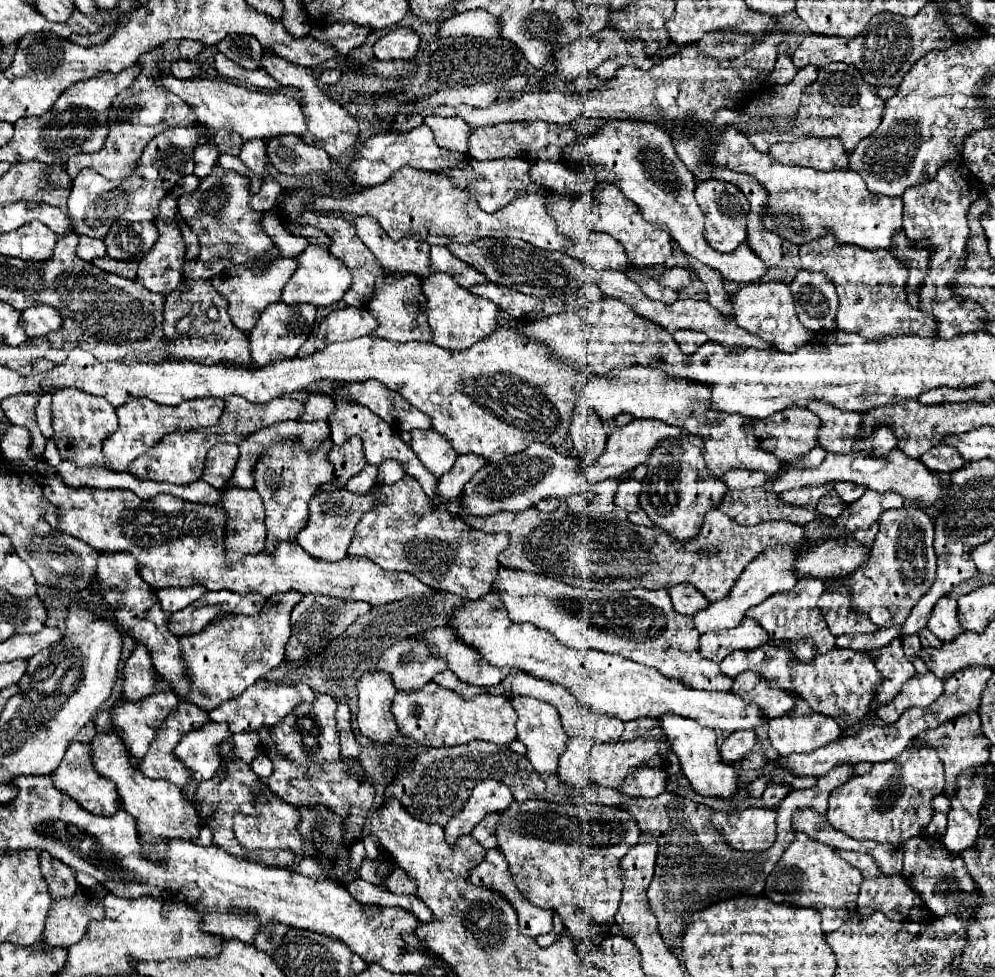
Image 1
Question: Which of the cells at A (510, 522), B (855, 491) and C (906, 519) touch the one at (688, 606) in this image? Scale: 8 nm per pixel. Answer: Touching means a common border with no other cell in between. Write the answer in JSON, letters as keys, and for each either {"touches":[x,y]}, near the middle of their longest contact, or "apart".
{"A":{"touches":[694,586]},"B":"apart","C":"apart"}

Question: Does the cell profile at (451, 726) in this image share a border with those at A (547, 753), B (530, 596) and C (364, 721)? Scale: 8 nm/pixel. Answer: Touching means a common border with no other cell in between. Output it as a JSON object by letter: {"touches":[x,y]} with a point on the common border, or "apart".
{"A":{"touches":[515,718]},"B":"apart","C":{"touches":[392,711]}}

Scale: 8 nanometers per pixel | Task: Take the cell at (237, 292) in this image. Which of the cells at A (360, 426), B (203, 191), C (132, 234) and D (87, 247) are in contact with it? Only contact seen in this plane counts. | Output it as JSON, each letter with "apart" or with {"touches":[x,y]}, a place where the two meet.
{"A":"apart","B":{"touches":[227,269]},"C":"apart","D":"apart"}

